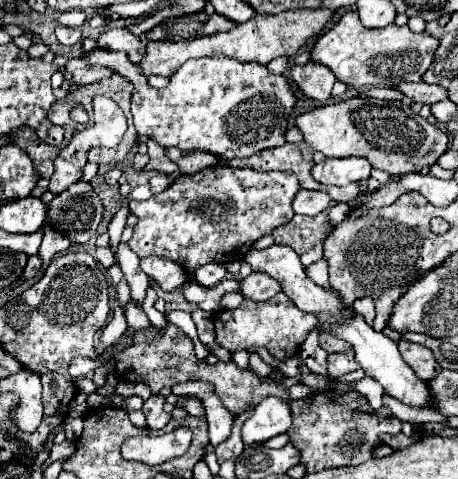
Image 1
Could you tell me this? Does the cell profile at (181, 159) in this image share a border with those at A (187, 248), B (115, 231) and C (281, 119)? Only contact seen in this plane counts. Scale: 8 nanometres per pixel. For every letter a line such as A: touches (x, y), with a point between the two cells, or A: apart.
A: touches (199, 170)
B: apart
C: touches (193, 151)

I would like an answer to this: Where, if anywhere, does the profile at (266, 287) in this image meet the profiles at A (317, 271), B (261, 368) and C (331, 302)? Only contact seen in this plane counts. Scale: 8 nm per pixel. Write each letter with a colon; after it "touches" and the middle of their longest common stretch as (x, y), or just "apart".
A: apart
B: apart
C: touches (269, 276)

